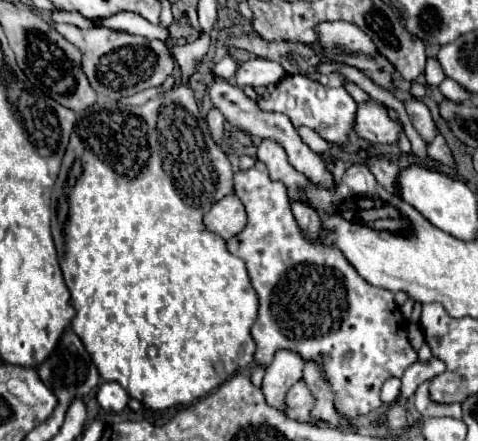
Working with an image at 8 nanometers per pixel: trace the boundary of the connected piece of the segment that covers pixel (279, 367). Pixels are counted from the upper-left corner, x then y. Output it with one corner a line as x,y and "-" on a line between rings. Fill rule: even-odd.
277,351
273,363
265,369
265,379
261,391
265,401
275,407
277,411
287,411
285,395
301,379
303,373
303,359
293,351

